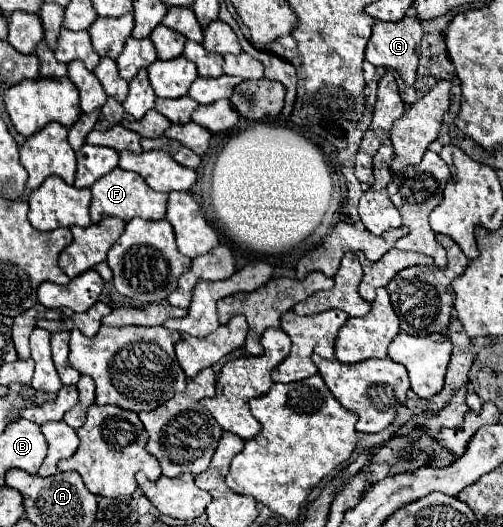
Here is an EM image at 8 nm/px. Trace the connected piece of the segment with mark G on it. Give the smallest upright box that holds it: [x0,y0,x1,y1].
[365,16,423,86]

